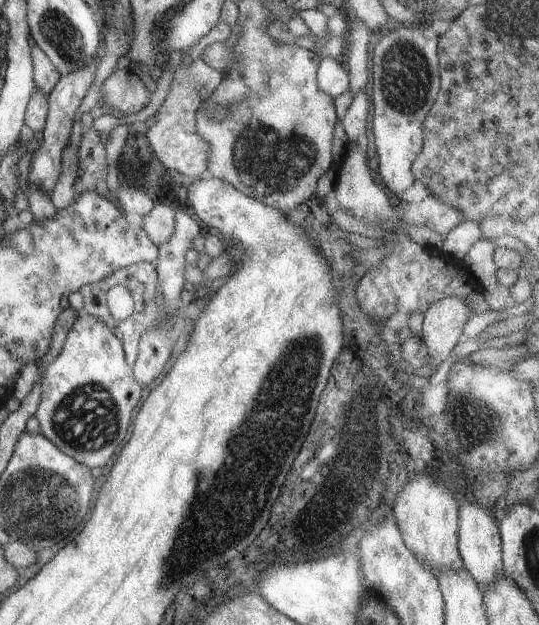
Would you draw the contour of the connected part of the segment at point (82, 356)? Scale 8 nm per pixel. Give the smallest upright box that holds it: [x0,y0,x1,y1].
[33,312,142,468]

